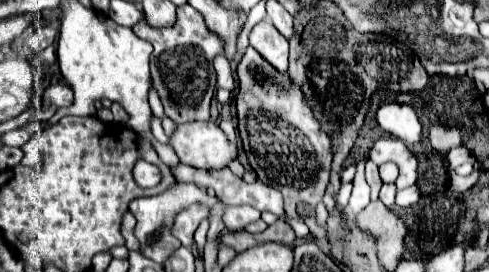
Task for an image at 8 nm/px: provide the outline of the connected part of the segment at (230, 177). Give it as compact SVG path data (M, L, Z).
M180 164L174 172L178 180L194 182L206 188L214 188L218 200L222 200L226 206L242 206L248 204L260 212L268 210L274 212L278 218L286 220L282 194L276 188L270 188L262 182L246 184L244 180L238 180L230 170L194 170L186 164Z

